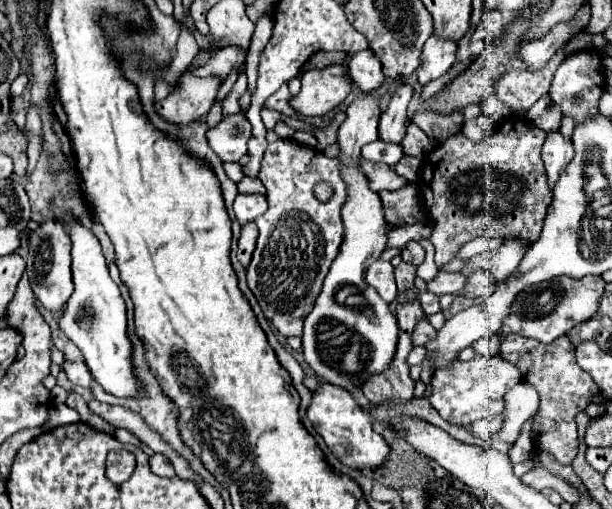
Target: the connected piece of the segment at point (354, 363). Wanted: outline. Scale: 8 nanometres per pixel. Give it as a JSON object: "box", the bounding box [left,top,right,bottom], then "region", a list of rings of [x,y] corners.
{"box":[302,95,398,389],"region":[[[360,95],[346,111],[346,119],[338,129],[338,161],[342,163],[340,177],[346,183],[348,199],[342,207],[344,239],[338,257],[324,279],[320,297],[314,303],[312,313],[304,321],[302,351],[312,371],[332,385],[350,389],[362,387],[372,375],[380,375],[390,369],[396,355],[398,323],[396,313],[380,295],[366,283],[364,273],[386,249],[386,221],[378,193],[368,187],[366,175],[360,171],[362,147],[378,139],[380,107],[376,95]]]}

